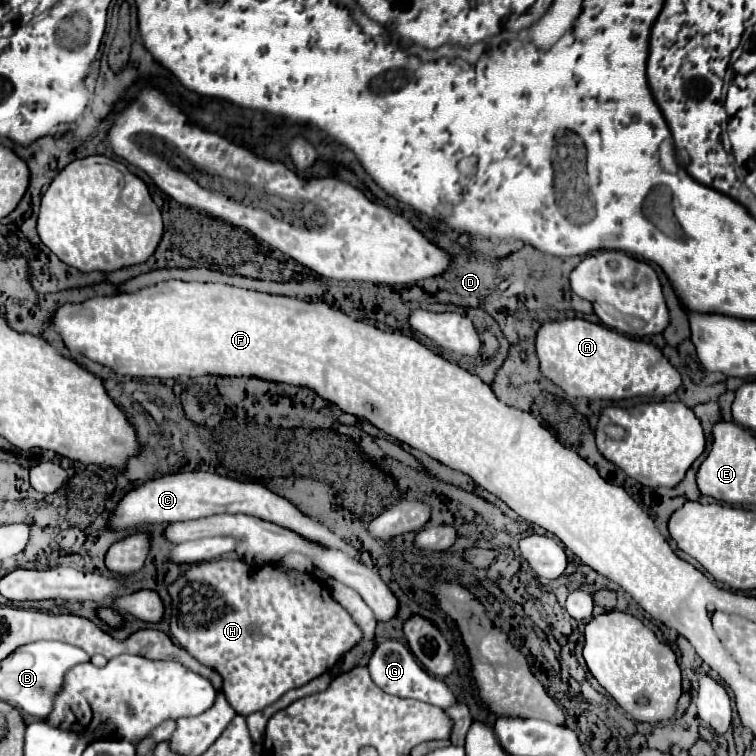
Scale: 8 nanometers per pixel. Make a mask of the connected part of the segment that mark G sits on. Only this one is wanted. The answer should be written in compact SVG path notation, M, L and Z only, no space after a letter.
M385 640L383 644L377 646L377 650L373 652L373 658L369 660L369 674L371 674L371 680L383 690L383 692L389 692L393 696L401 696L401 698L413 698L413 700L421 700L421 702L427 702L427 704L433 704L433 706L439 706L439 708L449 708L455 704L455 696L453 692L449 690L449 686L431 676L417 660L415 656L411 654L411 650L407 646L403 646L401 642L397 640Z

